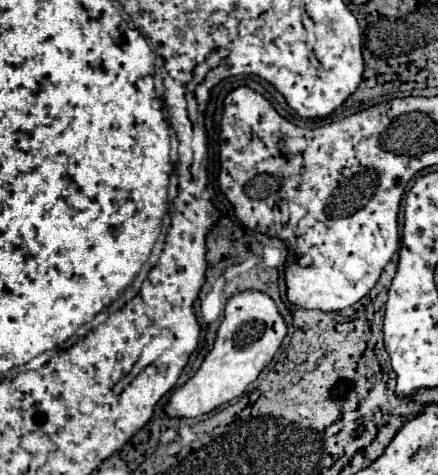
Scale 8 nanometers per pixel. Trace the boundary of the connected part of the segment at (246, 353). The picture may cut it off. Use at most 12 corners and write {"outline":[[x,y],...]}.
{"outline":[[265,292],[227,300],[213,350],[171,394],[197,418],[237,398],[273,360],[285,320]]}

